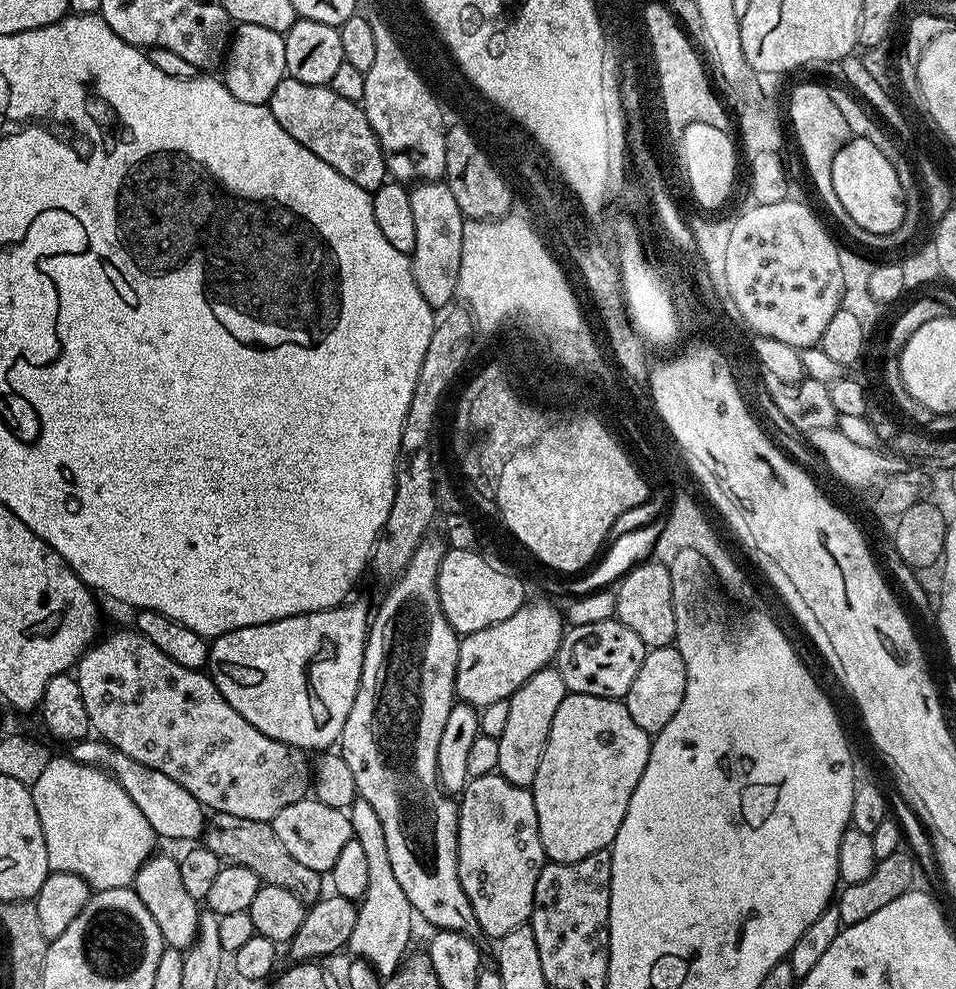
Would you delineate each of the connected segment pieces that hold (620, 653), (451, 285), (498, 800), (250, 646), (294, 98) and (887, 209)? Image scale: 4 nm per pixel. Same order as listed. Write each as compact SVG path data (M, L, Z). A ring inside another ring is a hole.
M618 619L590 622L590 626L573 624L565 631L556 651L554 667L562 674L569 692L618 700L627 696L630 682L634 682L638 666L642 666L644 661L645 651L642 638Z
M420 182L410 191L410 207L414 210L414 250L410 253L412 265L412 280L418 282L418 290L422 290L422 298L434 310L447 309L452 296L457 295L460 283L458 274L462 266L462 230L464 229L465 216L458 206L458 198L448 189L444 182Z
M497 771L473 776L459 793L458 807L458 882L474 906L481 933L499 938L525 927L532 918L534 886L546 863L531 788L514 786Z
M354 600L337 604L335 608L323 608L320 612L307 612L290 618L271 620L258 626L246 626L238 630L230 630L226 634L215 637L211 641L208 650L206 671L218 686L222 698L226 698L226 702L230 702L230 706L234 706L234 710L238 710L238 714L242 714L242 718L246 718L246 722L250 722L255 728L262 730L262 734L266 734L278 742L286 742L290 746L305 750L313 750L312 748L316 748L315 750L331 749L339 741L342 730L346 726L346 718L350 714L350 706L354 706L354 698L358 694L358 686L362 678L362 662L364 661L364 651L368 641L370 608L368 612L367 606L362 601Z
M286 78L278 82L278 90L274 90L274 94L268 99L267 106L274 114L274 118L278 118L278 126L282 126L282 130L286 130L290 138L306 146L306 150L318 154L322 162L334 166L334 170L338 170L342 178L350 178L354 186L362 186L362 190L373 193L389 179L388 161L384 158L384 151L378 142L376 131L370 126L363 107L357 101L342 98L342 94L334 94L330 86L310 86L306 82Z
M859 138L849 139L834 154L832 182L838 202L842 202L844 215L852 219L862 230L872 234L888 235L898 230L903 220L904 196L894 166L873 142Z

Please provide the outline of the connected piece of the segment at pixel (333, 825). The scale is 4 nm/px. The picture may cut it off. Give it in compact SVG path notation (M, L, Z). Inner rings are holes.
M305 798L278 810L278 814L270 821L274 834L282 841L282 846L293 858L298 858L302 866L310 866L310 870L321 874L331 873L338 854L346 842L353 840L352 818L343 808L326 806L315 798Z

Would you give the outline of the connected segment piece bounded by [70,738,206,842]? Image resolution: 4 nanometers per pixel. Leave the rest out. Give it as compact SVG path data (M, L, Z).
M85 738L75 741L71 748L71 759L86 766L101 768L103 772L108 773L120 783L122 790L126 790L126 794L130 794L134 806L138 806L138 810L142 810L142 818L146 818L146 822L150 822L152 831L161 841L192 840L188 842L196 842L203 837L206 827L206 809L203 804L198 802L198 798L194 798L194 794L190 794L190 790L186 790L186 786L178 786L178 782L174 782L174 778L162 774L162 770L154 770L154 766L142 766L142 762L134 762L134 758L130 758L130 754L122 754L114 745L107 744L105 740L99 738Z

